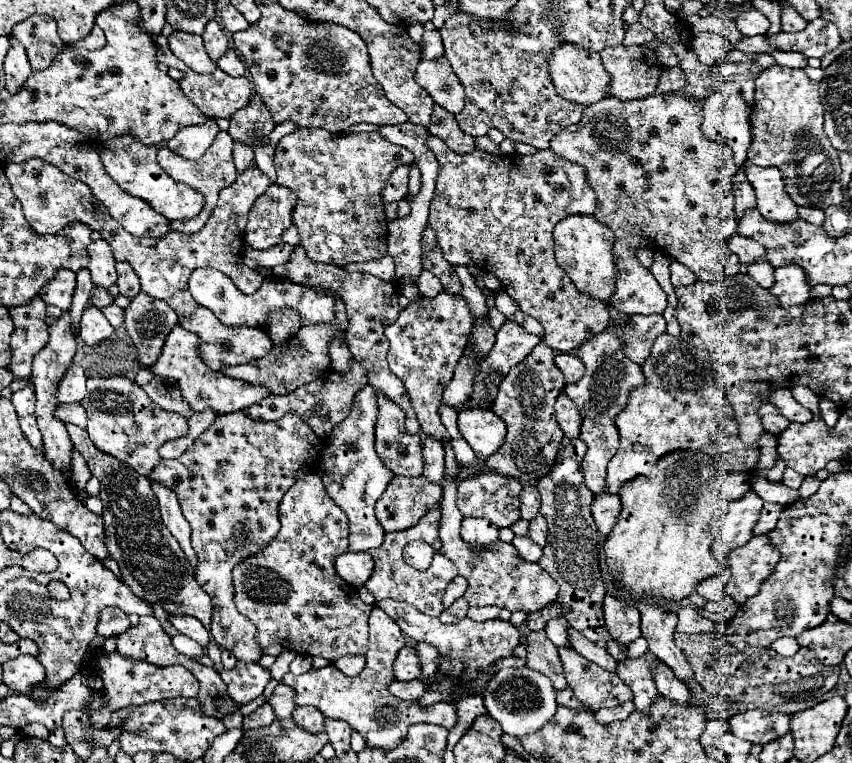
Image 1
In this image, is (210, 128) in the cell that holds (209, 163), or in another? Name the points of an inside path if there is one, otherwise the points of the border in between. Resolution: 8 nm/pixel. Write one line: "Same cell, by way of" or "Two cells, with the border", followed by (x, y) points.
Two cells, with the border (170, 149), (174, 154), (178, 154), (178, 156), (184, 159), (197, 161), (197, 159), (201, 159), (205, 151), (213, 144), (217, 133), (220, 131)

